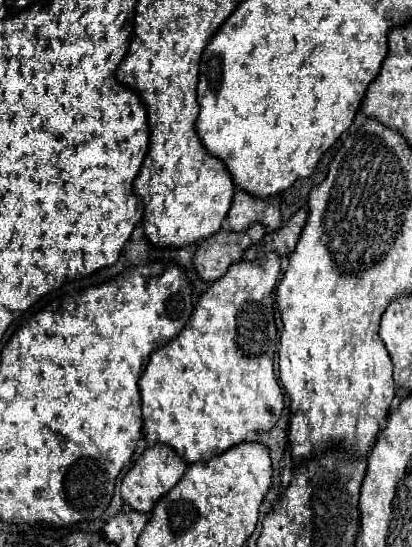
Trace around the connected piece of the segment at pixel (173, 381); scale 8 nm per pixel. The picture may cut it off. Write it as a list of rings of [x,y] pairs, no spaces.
[[[262,252],[256,260],[240,260],[236,264],[232,264],[228,268],[228,272],[218,278],[212,288],[202,294],[190,322],[186,324],[186,328],[166,346],[166,348],[160,348],[156,352],[152,352],[146,368],[144,368],[144,374],[140,378],[140,394],[142,394],[142,420],[144,420],[144,432],[146,432],[146,440],[148,444],[152,446],[154,442],[164,442],[172,448],[176,448],[178,456],[184,458],[188,464],[192,462],[200,462],[200,460],[206,460],[206,458],[212,458],[216,454],[222,454],[224,450],[228,450],[230,446],[238,444],[238,442],[244,442],[248,436],[260,432],[260,430],[270,430],[274,428],[274,424],[278,422],[280,414],[282,414],[282,408],[284,408],[284,394],[278,386],[278,380],[274,376],[274,348],[276,348],[276,324],[274,324],[274,286],[276,282],[280,280],[280,256],[276,252]]]

